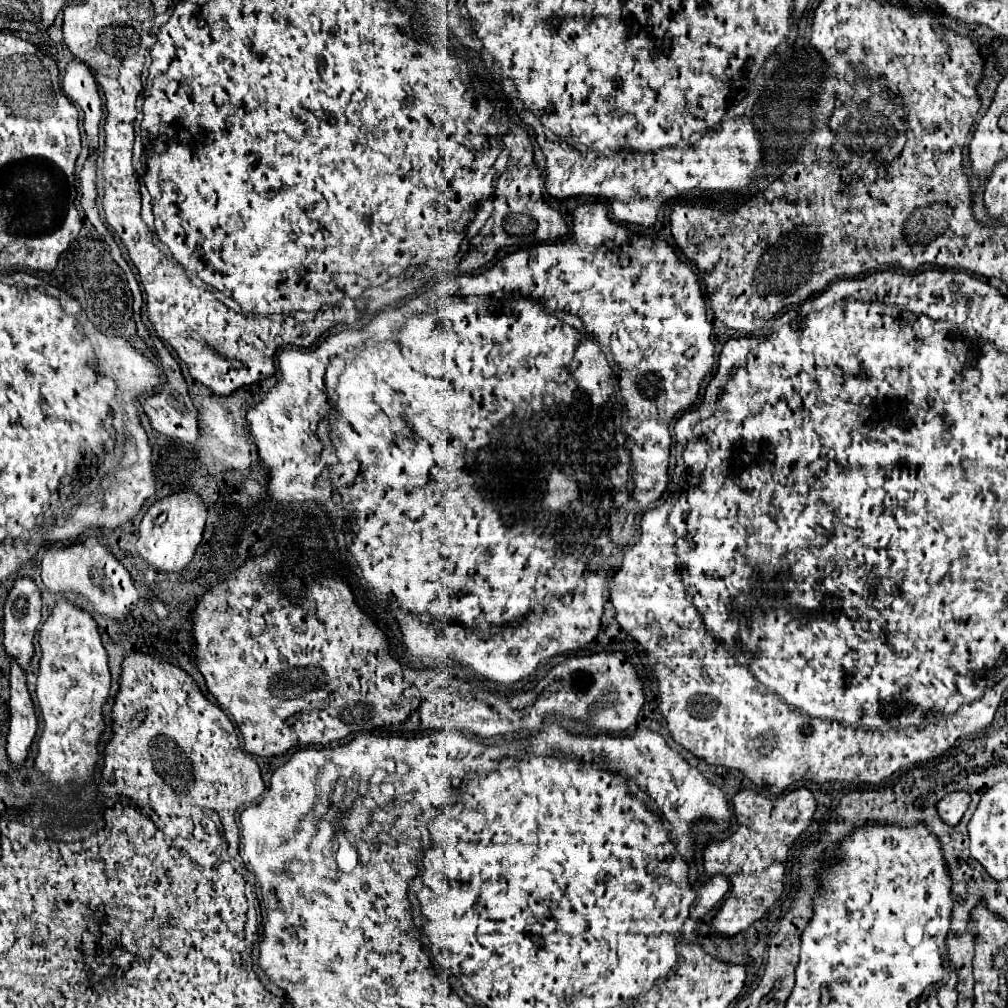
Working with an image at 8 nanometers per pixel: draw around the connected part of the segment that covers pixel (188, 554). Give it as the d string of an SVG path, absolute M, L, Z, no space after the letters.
M179 492L155 502L139 524L137 550L141 558L159 572L181 572L193 560L193 554L201 542L207 510L199 496L193 492Z

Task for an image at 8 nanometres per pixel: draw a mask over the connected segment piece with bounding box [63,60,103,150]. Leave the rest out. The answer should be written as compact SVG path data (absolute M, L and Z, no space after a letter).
M77 60L67 64L65 76L63 76L63 90L65 90L65 96L83 110L85 114L83 128L87 132L87 142L95 150L99 124L103 118L103 108L101 108L99 90L97 90L91 70L83 62L77 62Z

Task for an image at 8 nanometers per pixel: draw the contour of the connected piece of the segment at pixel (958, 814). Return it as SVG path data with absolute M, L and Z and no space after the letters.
M955 792L955 794L949 794L943 800L939 800L937 812L947 826L957 826L959 820L963 818L967 806L969 806L969 794L967 792Z

